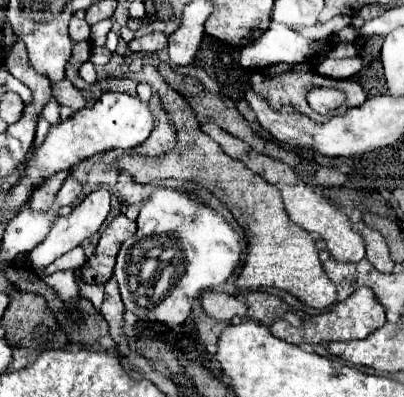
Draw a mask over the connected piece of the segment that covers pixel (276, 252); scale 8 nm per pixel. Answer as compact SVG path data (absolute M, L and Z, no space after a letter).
M143 66L139 74L125 76L137 82L147 82L149 86L153 86L153 90L157 90L157 94L161 96L161 104L173 120L177 144L169 154L153 158L125 154L123 158L119 158L117 166L123 172L129 172L137 182L145 184L155 182L159 178L183 178L187 182L201 182L205 188L209 188L225 202L225 206L231 210L235 220L243 226L245 236L249 238L249 254L243 264L241 276L237 278L239 290L257 290L261 286L273 286L295 294L307 306L313 306L317 310L331 306L337 300L337 288L329 278L325 278L315 238L309 236L309 232L305 232L303 228L299 228L299 224L293 224L293 220L289 220L277 186L269 184L263 176L249 172L249 168L245 168L241 160L233 160L227 152L221 152L221 146L217 146L209 134L201 132L197 116L185 100L185 96L173 90L155 66Z

